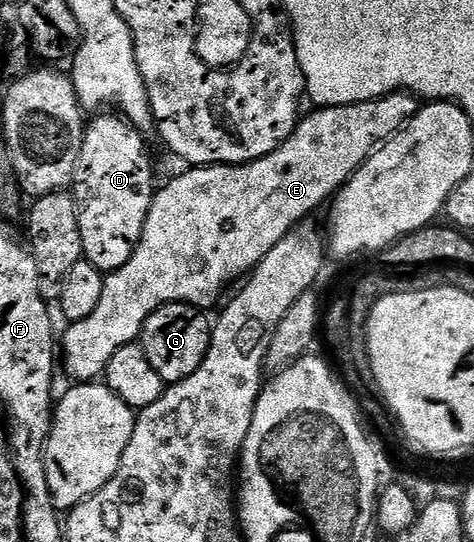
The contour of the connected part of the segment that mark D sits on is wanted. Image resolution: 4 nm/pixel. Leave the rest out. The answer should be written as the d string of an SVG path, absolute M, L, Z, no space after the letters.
M120 114L94 115L85 129L72 187L77 188L75 199L84 259L102 274L119 270L131 254L135 254L135 246L151 210L155 183L153 160L145 140L146 137Z

